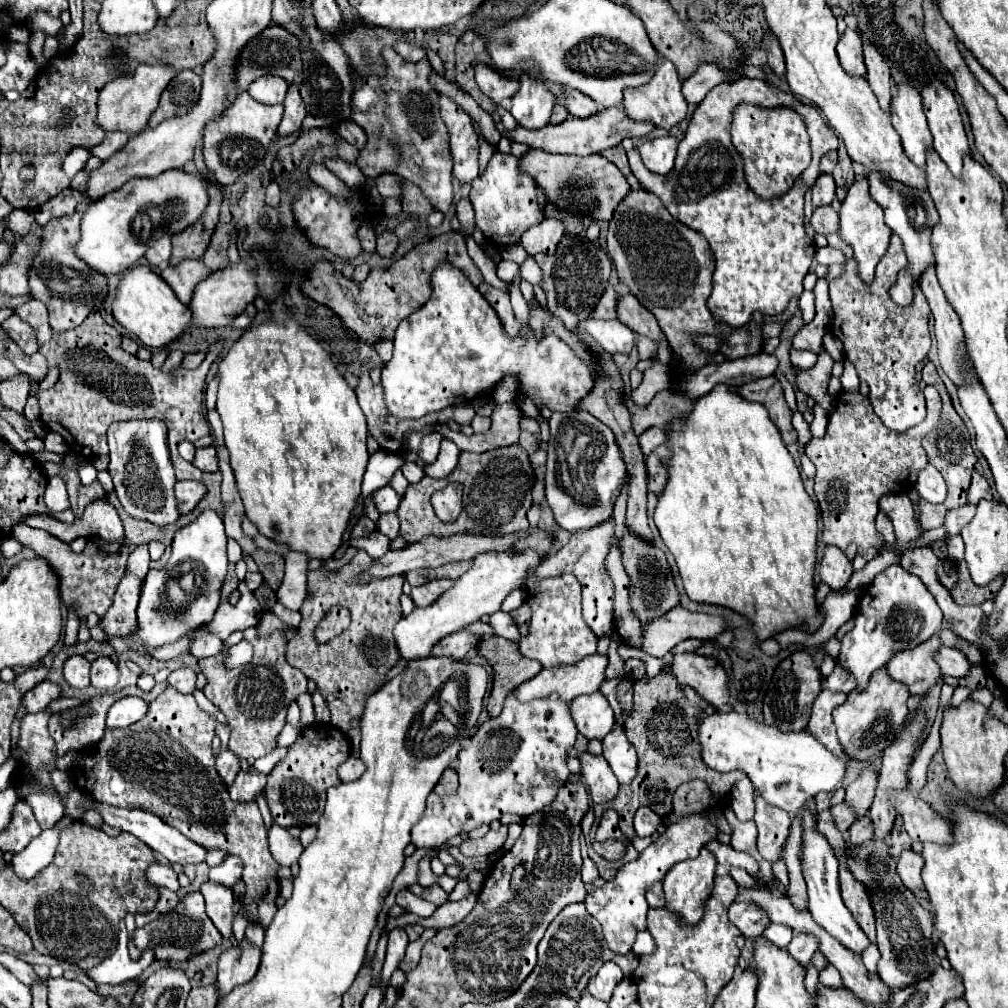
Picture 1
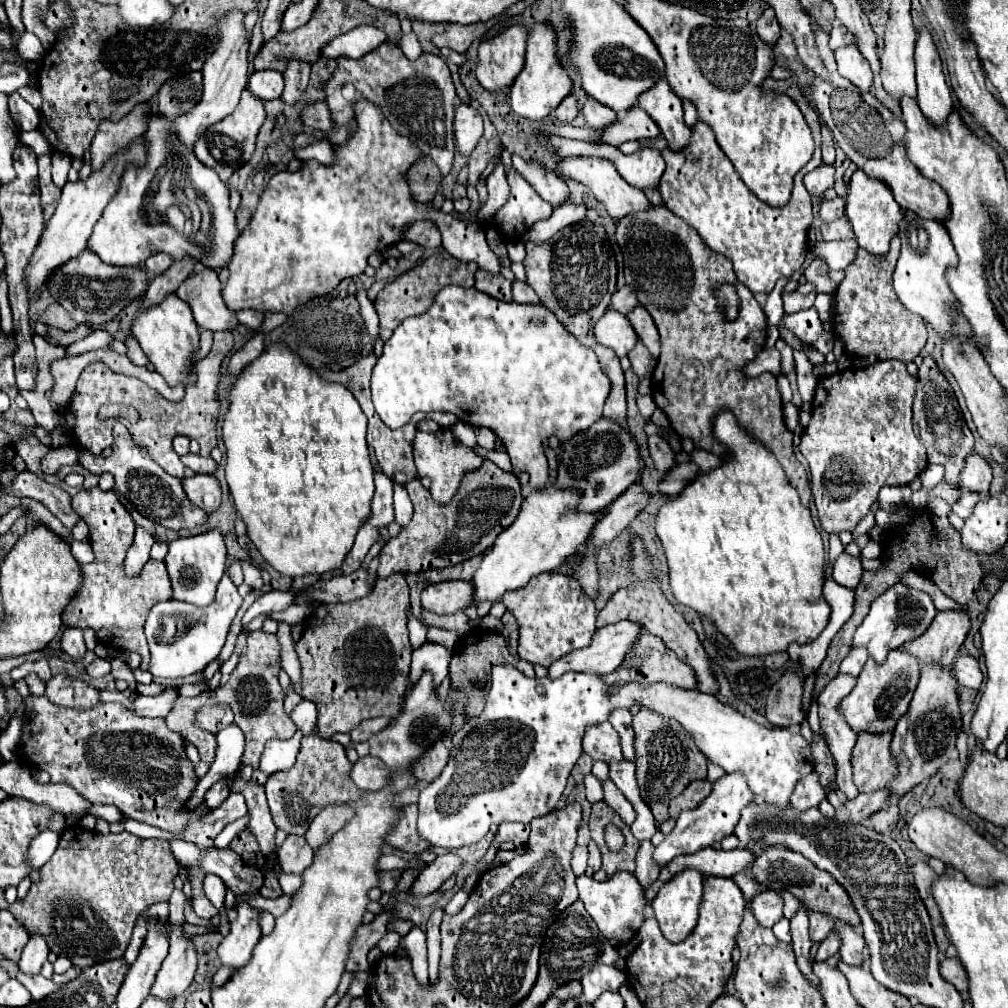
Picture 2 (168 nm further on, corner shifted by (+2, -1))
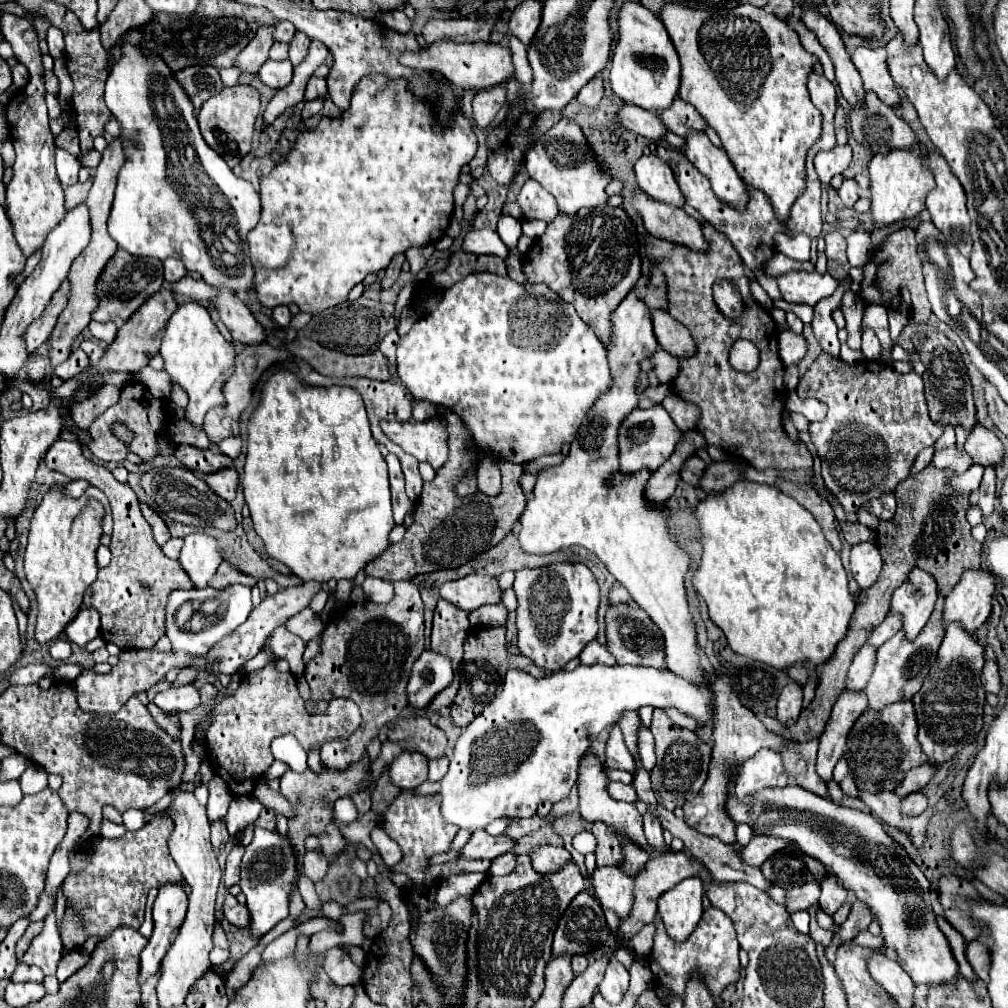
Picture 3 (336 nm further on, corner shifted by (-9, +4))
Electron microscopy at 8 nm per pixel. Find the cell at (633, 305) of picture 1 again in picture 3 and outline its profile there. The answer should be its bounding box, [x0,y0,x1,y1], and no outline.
[651,310,695,358]

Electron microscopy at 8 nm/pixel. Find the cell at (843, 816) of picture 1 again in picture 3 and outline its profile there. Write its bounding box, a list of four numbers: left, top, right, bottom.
[893,764,935,798]

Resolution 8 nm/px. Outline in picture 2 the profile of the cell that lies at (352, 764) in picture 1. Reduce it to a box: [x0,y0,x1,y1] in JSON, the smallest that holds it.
[352,757,390,791]

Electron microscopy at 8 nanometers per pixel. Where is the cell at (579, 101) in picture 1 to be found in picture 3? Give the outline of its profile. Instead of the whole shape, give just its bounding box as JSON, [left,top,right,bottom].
[615,104,667,140]

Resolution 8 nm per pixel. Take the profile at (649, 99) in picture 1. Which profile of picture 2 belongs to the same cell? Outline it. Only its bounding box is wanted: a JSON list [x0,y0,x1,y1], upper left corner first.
[638,79,690,151]

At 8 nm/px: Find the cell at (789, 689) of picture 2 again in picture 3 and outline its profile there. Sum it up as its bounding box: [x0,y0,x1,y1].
[777,680,803,726]

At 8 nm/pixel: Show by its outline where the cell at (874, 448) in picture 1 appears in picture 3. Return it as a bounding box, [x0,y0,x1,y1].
[797,354,943,512]

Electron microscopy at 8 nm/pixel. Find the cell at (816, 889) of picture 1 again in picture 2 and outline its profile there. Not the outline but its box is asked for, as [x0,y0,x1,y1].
[834,923,864,967]

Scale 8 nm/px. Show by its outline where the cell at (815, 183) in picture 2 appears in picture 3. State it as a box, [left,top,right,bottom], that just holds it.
[815,146,851,184]

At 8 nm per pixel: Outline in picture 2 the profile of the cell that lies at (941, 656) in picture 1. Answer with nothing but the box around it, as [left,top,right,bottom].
[954,655,982,689]

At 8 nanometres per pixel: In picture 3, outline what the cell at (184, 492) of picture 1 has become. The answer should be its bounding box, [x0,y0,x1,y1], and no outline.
[201,466,239,502]

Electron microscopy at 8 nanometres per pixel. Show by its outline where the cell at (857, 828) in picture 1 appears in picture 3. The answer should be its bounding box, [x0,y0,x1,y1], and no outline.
[901,792,927,818]

